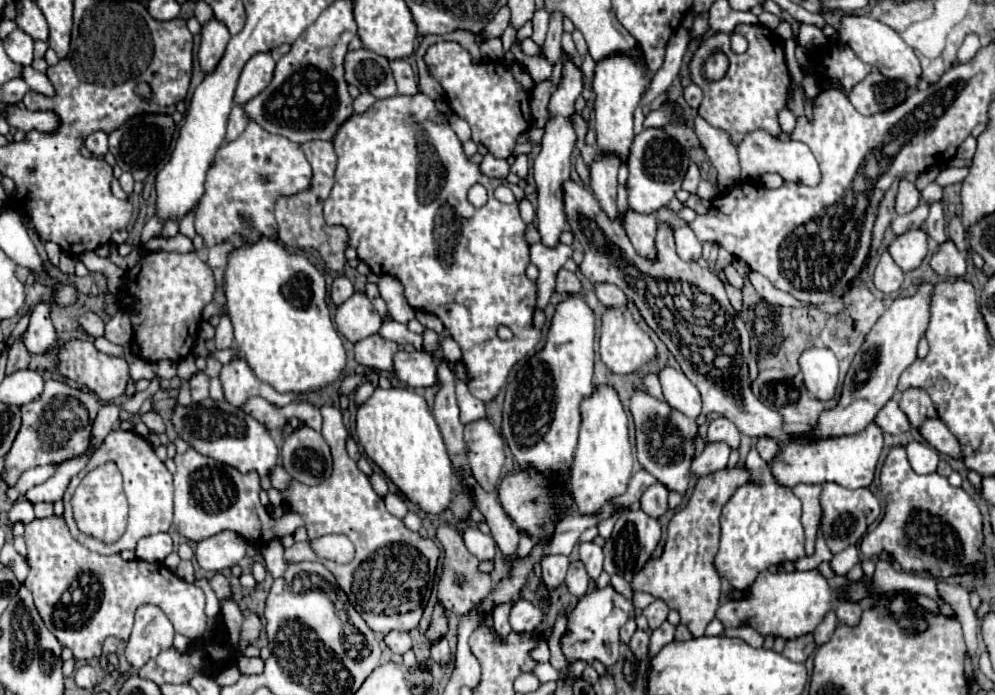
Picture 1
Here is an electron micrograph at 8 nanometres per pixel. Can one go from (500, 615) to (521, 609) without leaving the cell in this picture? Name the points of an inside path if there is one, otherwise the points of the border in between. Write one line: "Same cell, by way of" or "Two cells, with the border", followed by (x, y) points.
Two cells, with the border (513, 600), (511, 611), (508, 614), (508, 622), (510, 623), (510, 626), (512, 627), (513, 631)

